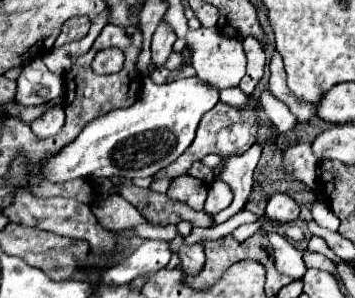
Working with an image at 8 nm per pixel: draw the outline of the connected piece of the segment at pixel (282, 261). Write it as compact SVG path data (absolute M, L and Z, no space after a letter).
M262 226L260 232L268 238L270 246L274 248L274 266L276 266L276 270L284 276L290 276L290 278L298 280L302 276L302 272L306 272L300 250L296 250L284 236L276 234L274 230L268 230L268 228Z

